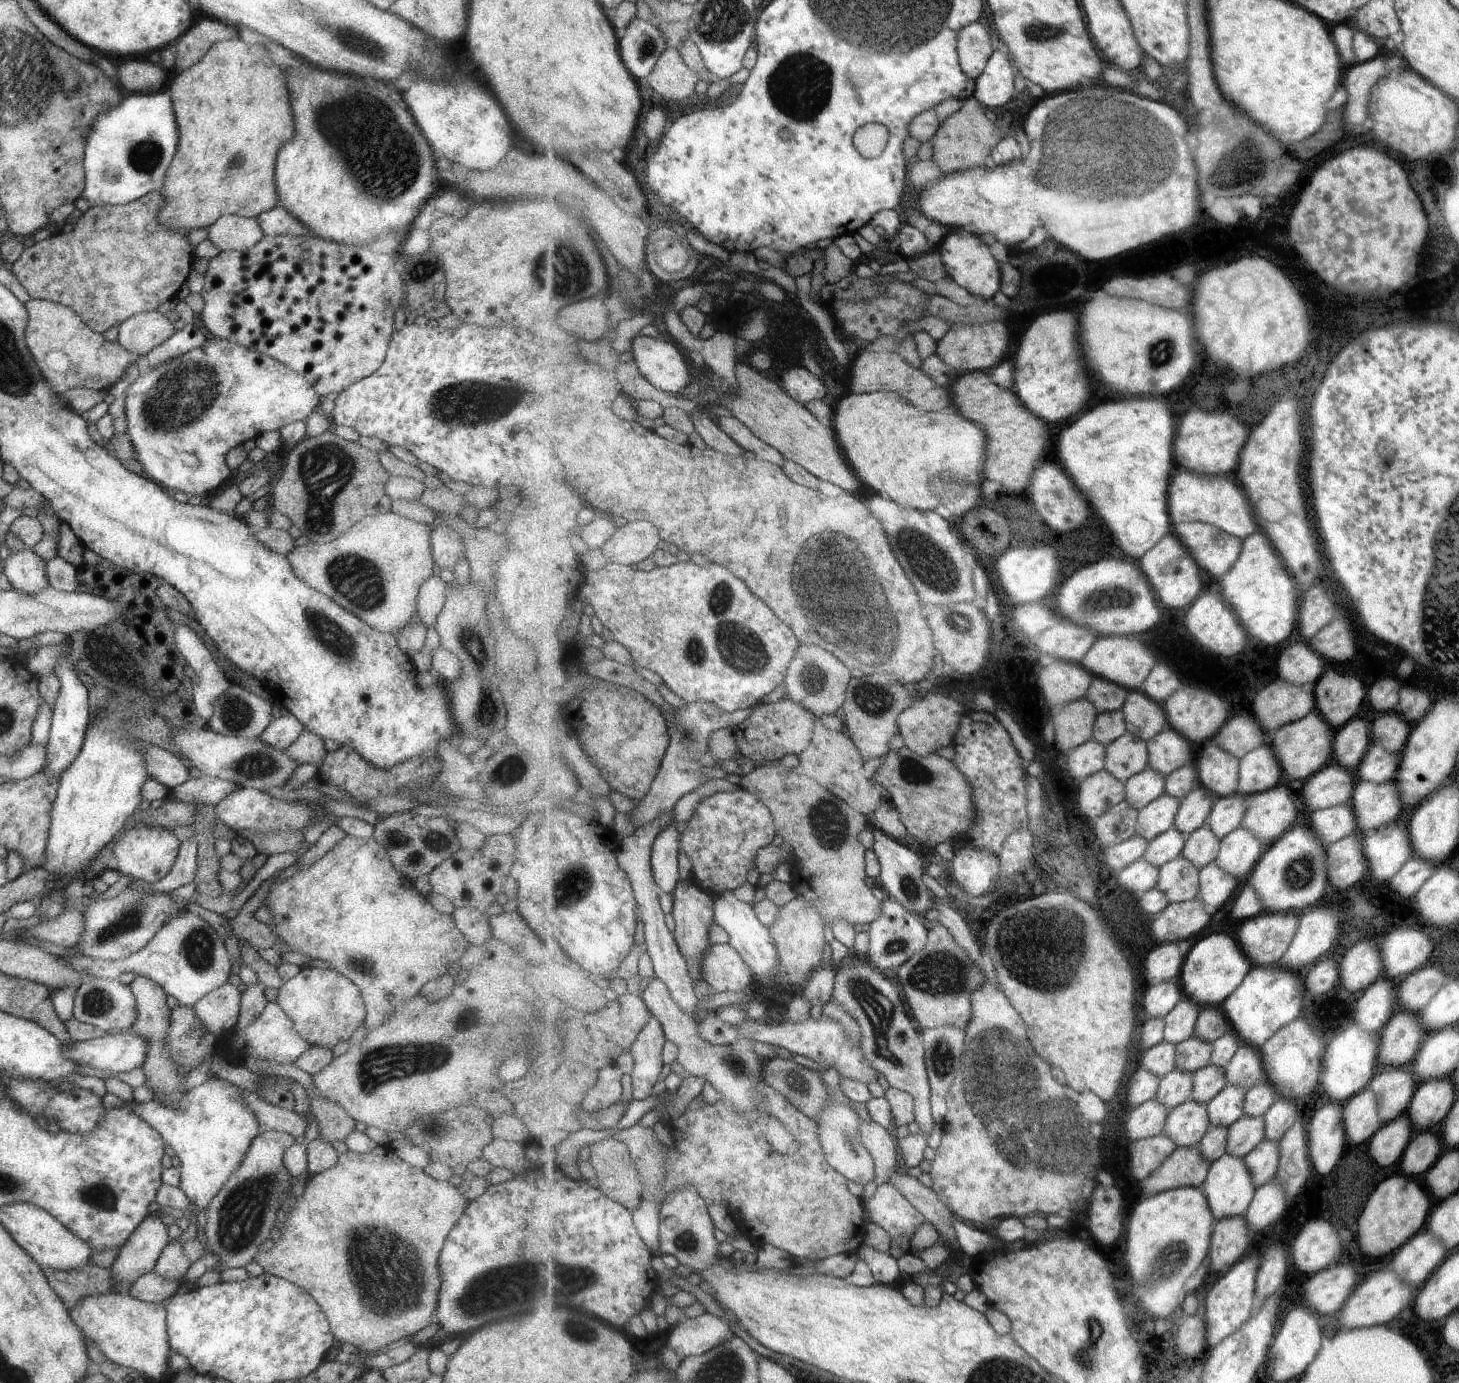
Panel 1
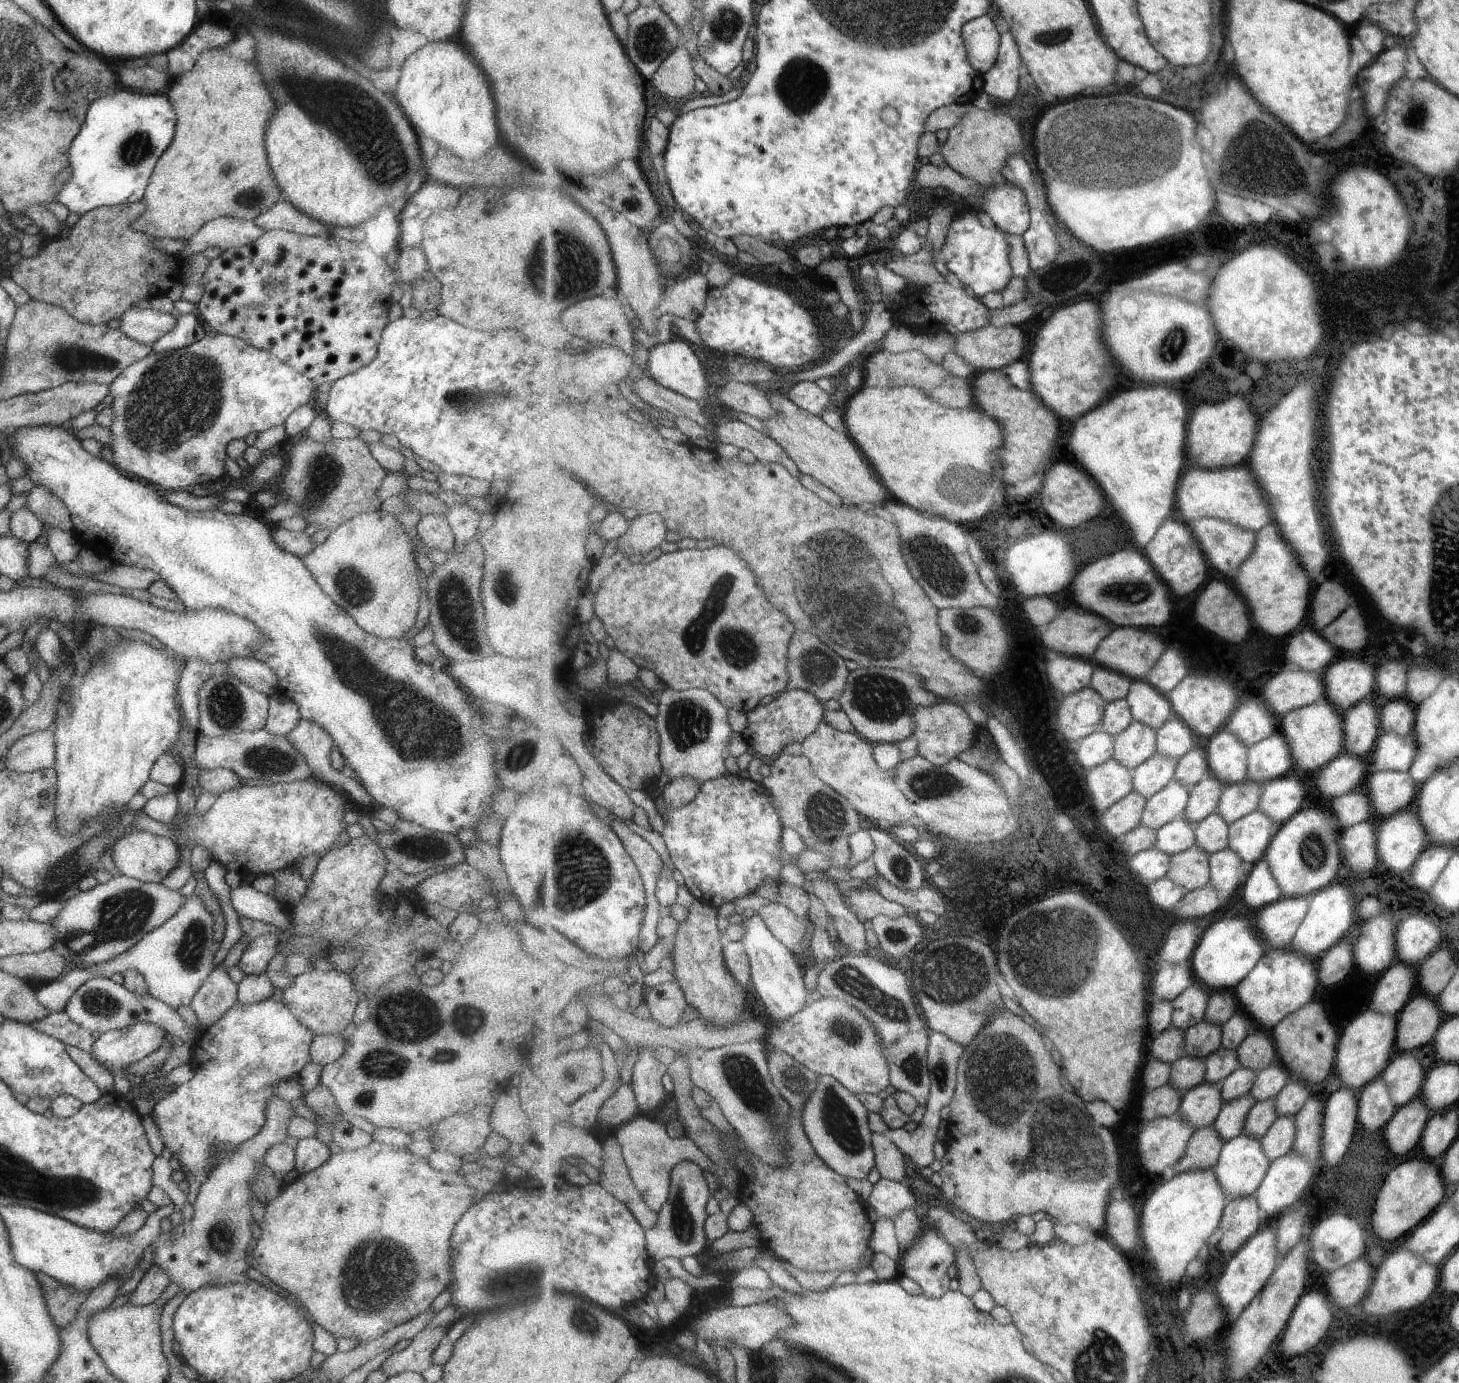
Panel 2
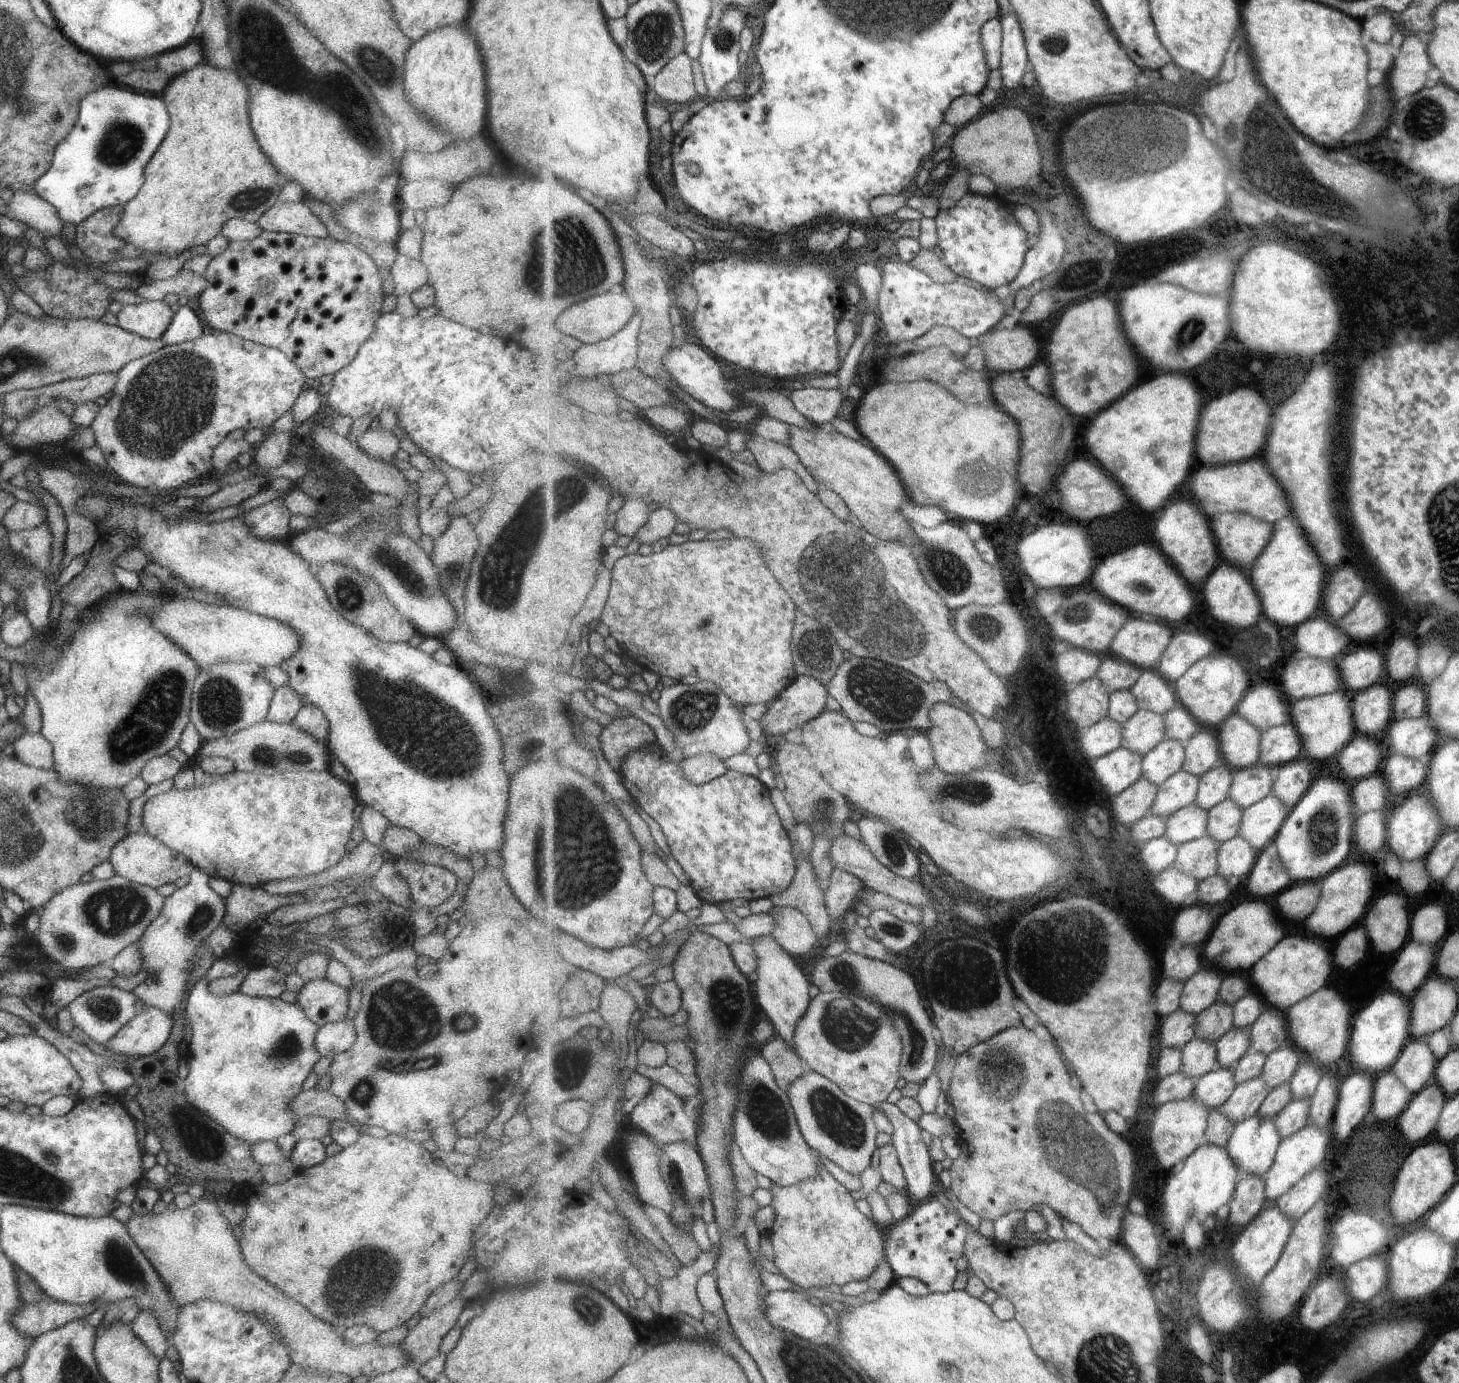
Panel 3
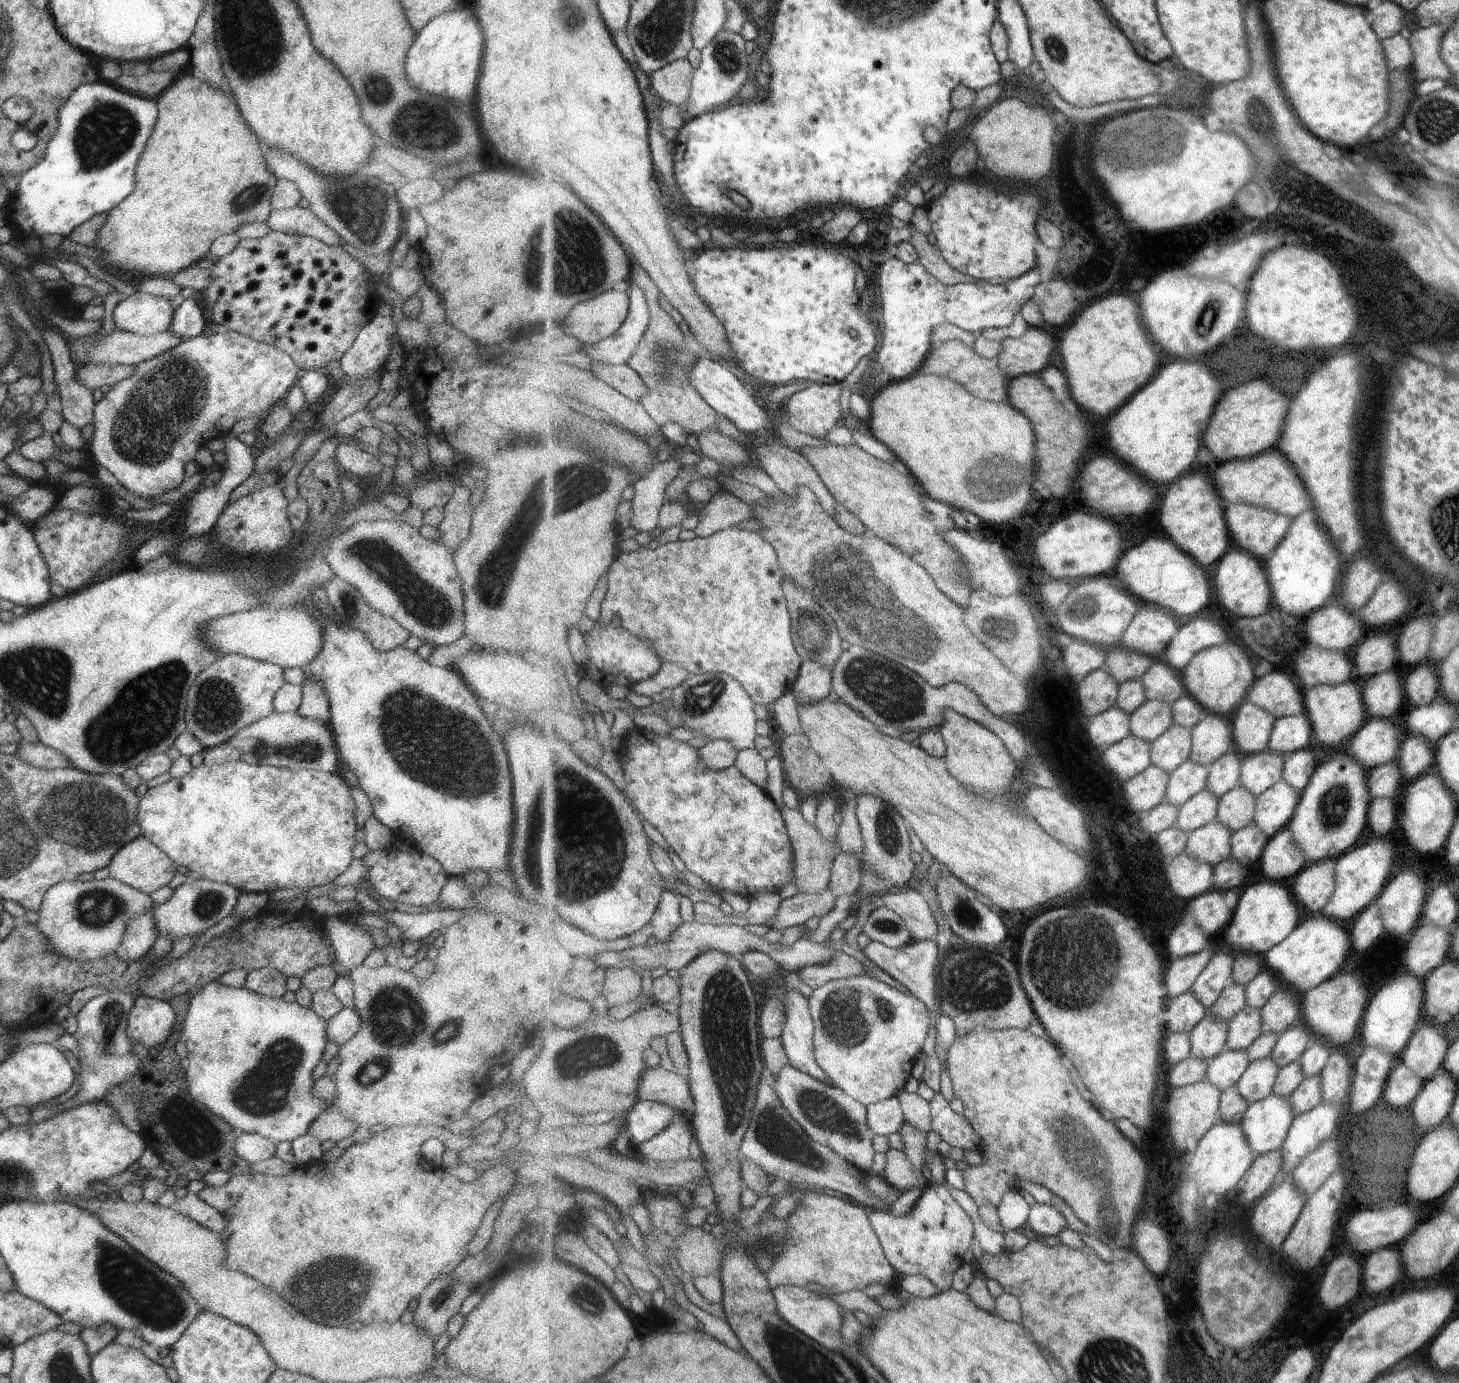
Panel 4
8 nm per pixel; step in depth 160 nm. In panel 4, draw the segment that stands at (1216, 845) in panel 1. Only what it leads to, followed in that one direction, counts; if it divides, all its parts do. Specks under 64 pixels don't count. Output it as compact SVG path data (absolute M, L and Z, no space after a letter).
M1243 786L1235 787L1220 798L1218 820L1232 832L1254 824L1257 797Z

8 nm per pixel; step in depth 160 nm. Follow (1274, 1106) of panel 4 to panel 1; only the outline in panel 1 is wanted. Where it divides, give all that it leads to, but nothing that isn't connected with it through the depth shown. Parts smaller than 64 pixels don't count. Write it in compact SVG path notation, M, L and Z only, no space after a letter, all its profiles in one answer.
M1227 1152L1210 1166L1201 1190L1206 1194L1214 1217L1220 1221L1245 1216L1257 1189L1247 1160Z

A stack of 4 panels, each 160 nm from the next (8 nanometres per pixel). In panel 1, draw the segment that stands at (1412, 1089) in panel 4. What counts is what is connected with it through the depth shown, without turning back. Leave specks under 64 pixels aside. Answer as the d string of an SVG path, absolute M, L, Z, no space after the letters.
M1367 1088L1343 1102L1345 1141L1351 1146L1367 1142L1381 1126L1375 1095Z

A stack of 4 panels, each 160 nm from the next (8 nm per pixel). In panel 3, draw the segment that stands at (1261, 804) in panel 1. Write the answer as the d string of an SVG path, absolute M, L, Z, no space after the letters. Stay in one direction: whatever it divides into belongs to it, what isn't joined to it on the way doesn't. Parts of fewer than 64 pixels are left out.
M1301 757L1297 761L1281 765L1274 770L1272 795L1277 797L1286 809L1293 810L1310 791L1311 774L1309 764Z

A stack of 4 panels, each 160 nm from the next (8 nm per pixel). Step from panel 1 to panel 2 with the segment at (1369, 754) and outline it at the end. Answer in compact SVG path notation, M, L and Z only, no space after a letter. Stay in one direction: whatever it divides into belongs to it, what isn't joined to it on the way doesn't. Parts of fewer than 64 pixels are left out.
M1385 732L1379 736L1374 744L1375 756L1369 756L1369 770L1377 771L1399 771L1408 770L1416 753L1417 744L1413 733L1405 736L1397 736L1395 733Z

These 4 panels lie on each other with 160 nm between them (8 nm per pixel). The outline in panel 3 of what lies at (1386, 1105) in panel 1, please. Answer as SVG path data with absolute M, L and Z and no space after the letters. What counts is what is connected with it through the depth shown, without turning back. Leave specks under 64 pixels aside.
M1409 1039L1389 1070L1411 1095L1418 1093L1435 1075L1436 1059L1426 1044Z

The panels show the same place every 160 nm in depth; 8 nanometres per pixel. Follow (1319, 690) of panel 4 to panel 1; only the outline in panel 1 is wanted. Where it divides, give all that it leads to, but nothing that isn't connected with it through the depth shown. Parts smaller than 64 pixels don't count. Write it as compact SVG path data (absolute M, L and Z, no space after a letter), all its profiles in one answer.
M1313 711L1305 718L1289 723L1269 735L1268 743L1276 752L1283 769L1284 780L1301 780L1306 782L1314 774L1321 772L1332 763L1335 730L1326 723L1323 715Z

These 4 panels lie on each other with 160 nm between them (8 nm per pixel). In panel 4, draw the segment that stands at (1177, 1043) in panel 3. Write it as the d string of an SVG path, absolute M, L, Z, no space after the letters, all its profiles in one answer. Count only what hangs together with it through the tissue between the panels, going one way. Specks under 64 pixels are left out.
M1189 991L1169 1003L1168 1028L1173 1033L1185 1033L1187 1035L1198 1026L1208 1014L1207 1008Z

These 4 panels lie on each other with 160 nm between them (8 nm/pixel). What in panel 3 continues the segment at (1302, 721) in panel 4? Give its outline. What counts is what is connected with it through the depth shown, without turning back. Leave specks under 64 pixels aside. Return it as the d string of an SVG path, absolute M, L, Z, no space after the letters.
M1293 722L1266 730L1262 734L1259 764L1277 769L1303 756L1303 743Z

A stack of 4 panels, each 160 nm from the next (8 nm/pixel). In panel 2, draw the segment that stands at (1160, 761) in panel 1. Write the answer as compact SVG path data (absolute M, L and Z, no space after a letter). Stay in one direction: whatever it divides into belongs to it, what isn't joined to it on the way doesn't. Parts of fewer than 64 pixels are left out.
M1175 716L1158 730L1158 753L1171 759L1182 759L1188 752L1197 749L1194 730L1181 718Z

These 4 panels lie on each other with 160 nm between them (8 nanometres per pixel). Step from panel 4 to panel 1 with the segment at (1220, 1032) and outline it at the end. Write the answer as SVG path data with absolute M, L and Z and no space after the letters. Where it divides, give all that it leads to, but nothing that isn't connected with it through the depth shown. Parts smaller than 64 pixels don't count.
M1175 1069L1161 1079L1157 1094L1153 1100L1173 1110L1190 1100L1193 1094L1195 1073Z

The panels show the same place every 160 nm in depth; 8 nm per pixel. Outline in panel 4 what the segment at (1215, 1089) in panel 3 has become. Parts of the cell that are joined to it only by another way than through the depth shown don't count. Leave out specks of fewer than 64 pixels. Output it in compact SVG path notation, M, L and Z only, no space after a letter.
M1225 1050L1221 1055L1208 1060L1205 1080L1219 1087L1221 1092L1226 1091L1228 1088L1237 1086L1250 1064L1247 1050Z

